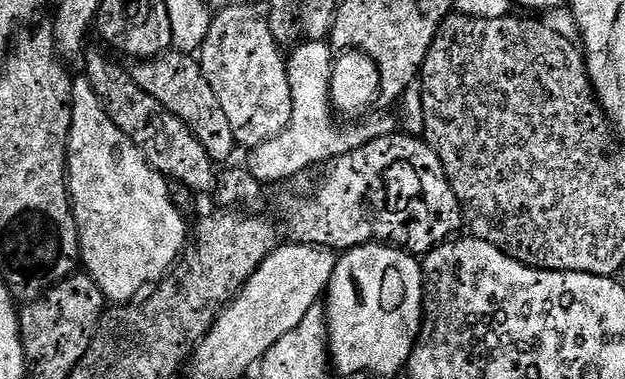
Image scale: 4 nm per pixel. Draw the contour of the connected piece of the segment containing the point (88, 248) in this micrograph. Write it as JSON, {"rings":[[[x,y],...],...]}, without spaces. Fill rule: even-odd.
{"rings":[[[79,77],[74,80],[71,88],[71,135],[67,138],[67,189],[71,199],[71,212],[75,215],[75,226],[79,231],[79,249],[81,252],[81,263],[85,268],[86,274],[90,275],[91,280],[103,290],[104,296],[112,304],[126,305],[140,294],[138,293],[142,287],[150,288],[152,285],[158,284],[162,276],[166,275],[172,267],[175,266],[177,260],[182,256],[189,242],[189,223],[183,220],[181,212],[175,208],[173,200],[167,196],[168,180],[159,172],[154,171],[148,165],[147,160],[135,148],[133,141],[129,141],[129,137],[125,137],[125,133],[121,133],[121,129],[117,129],[117,125],[113,125],[111,118],[105,113],[105,109],[101,109],[101,101],[97,101],[97,93],[93,93],[93,89],[88,85],[86,78]]]}

